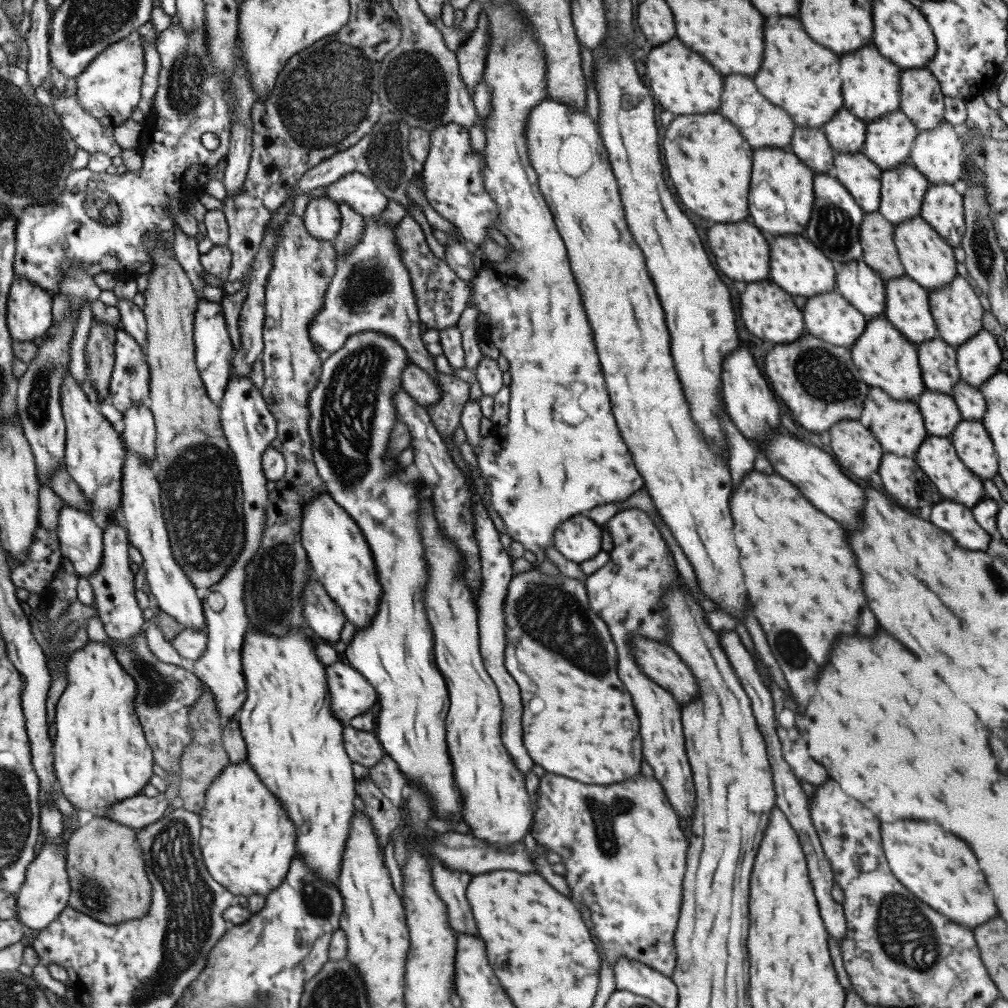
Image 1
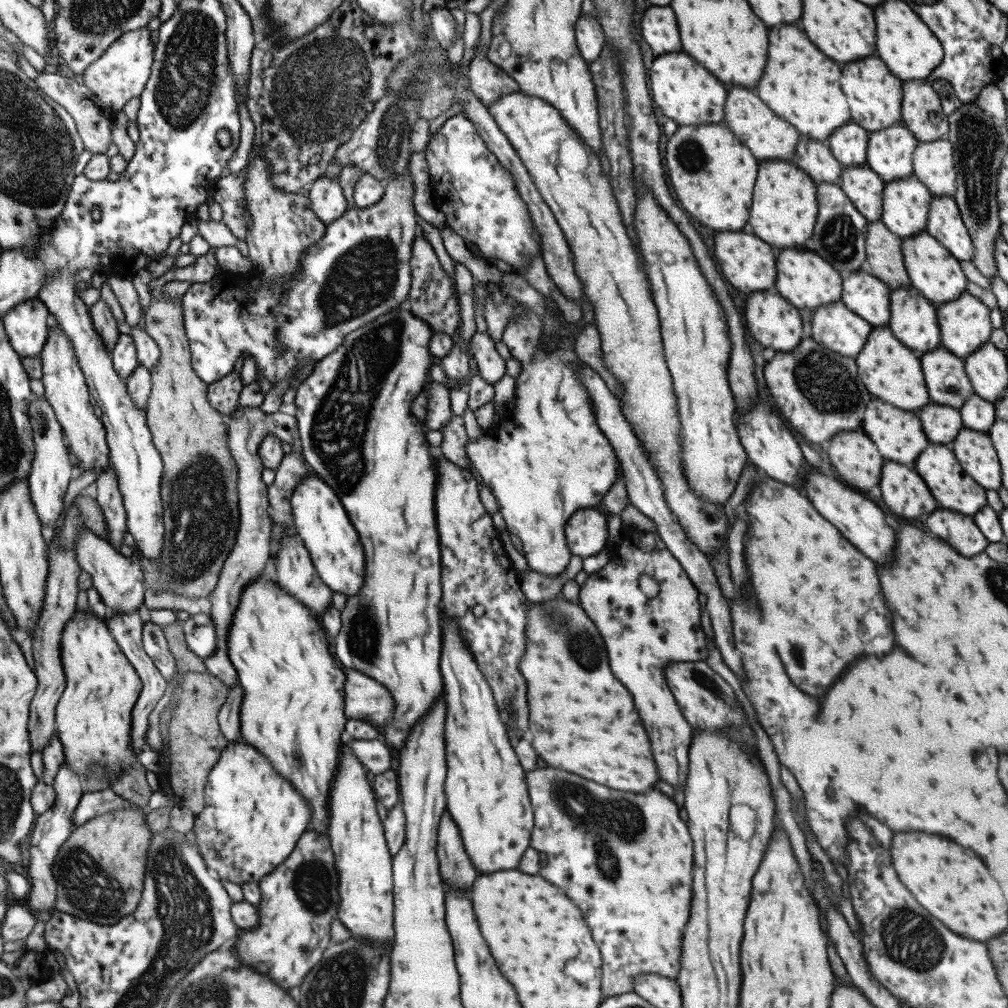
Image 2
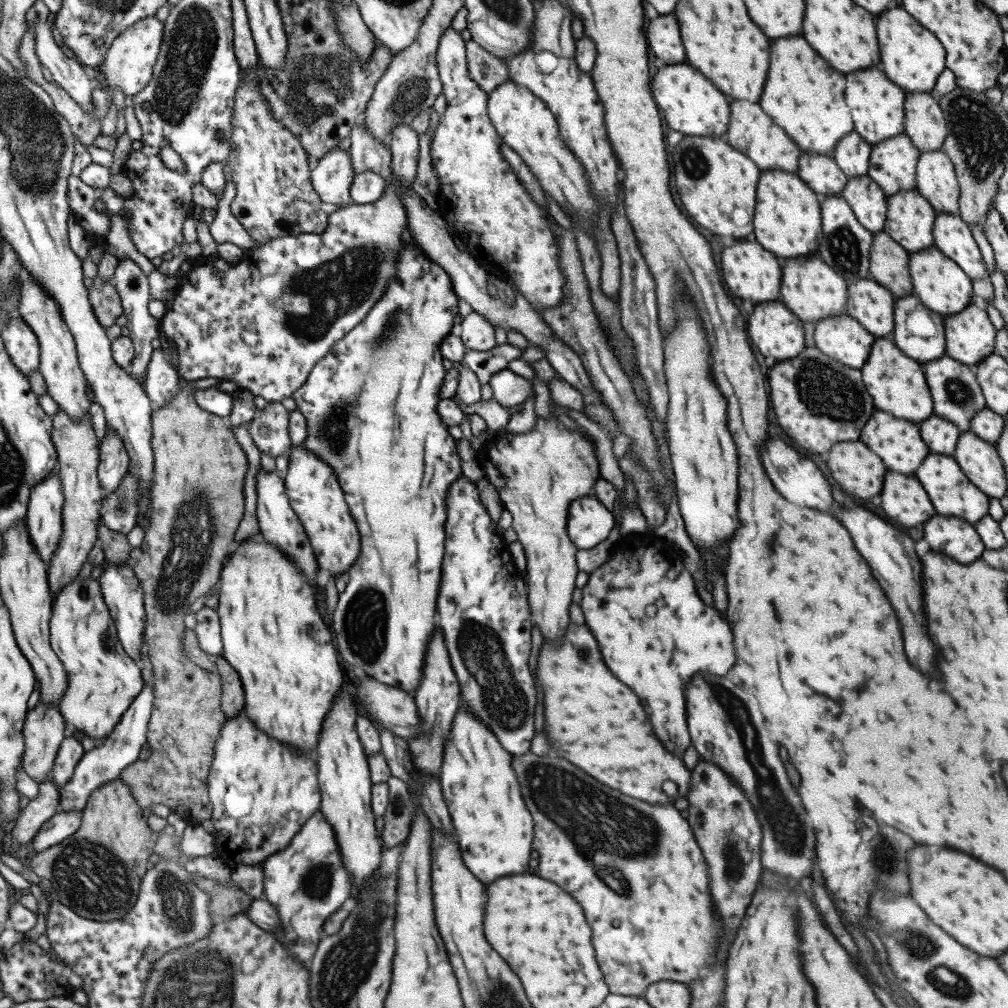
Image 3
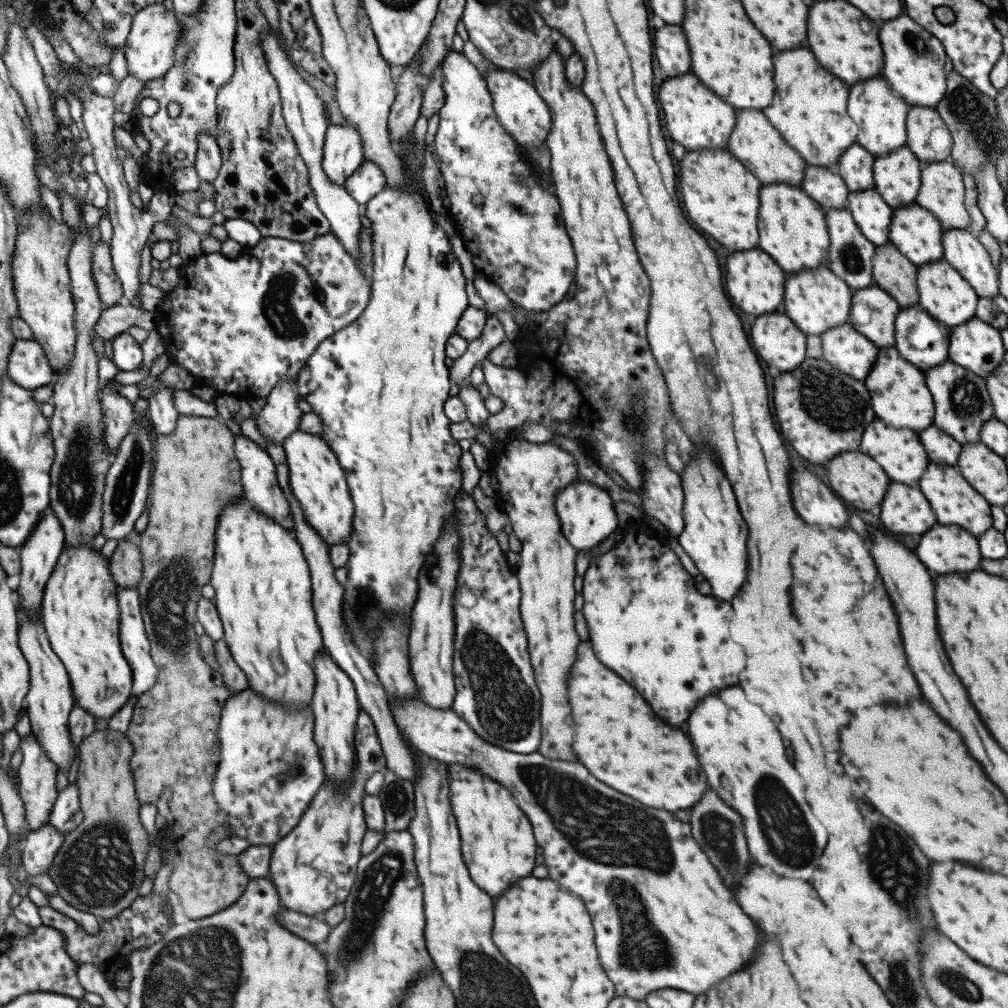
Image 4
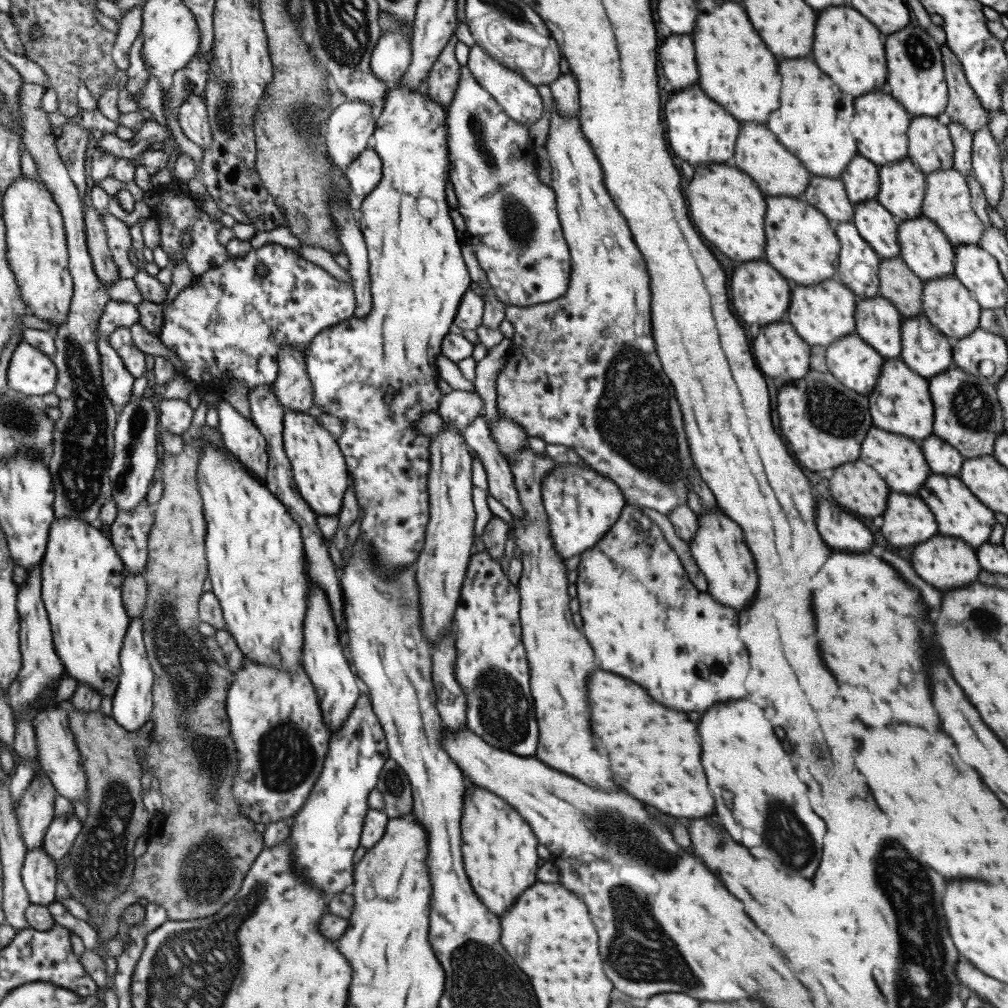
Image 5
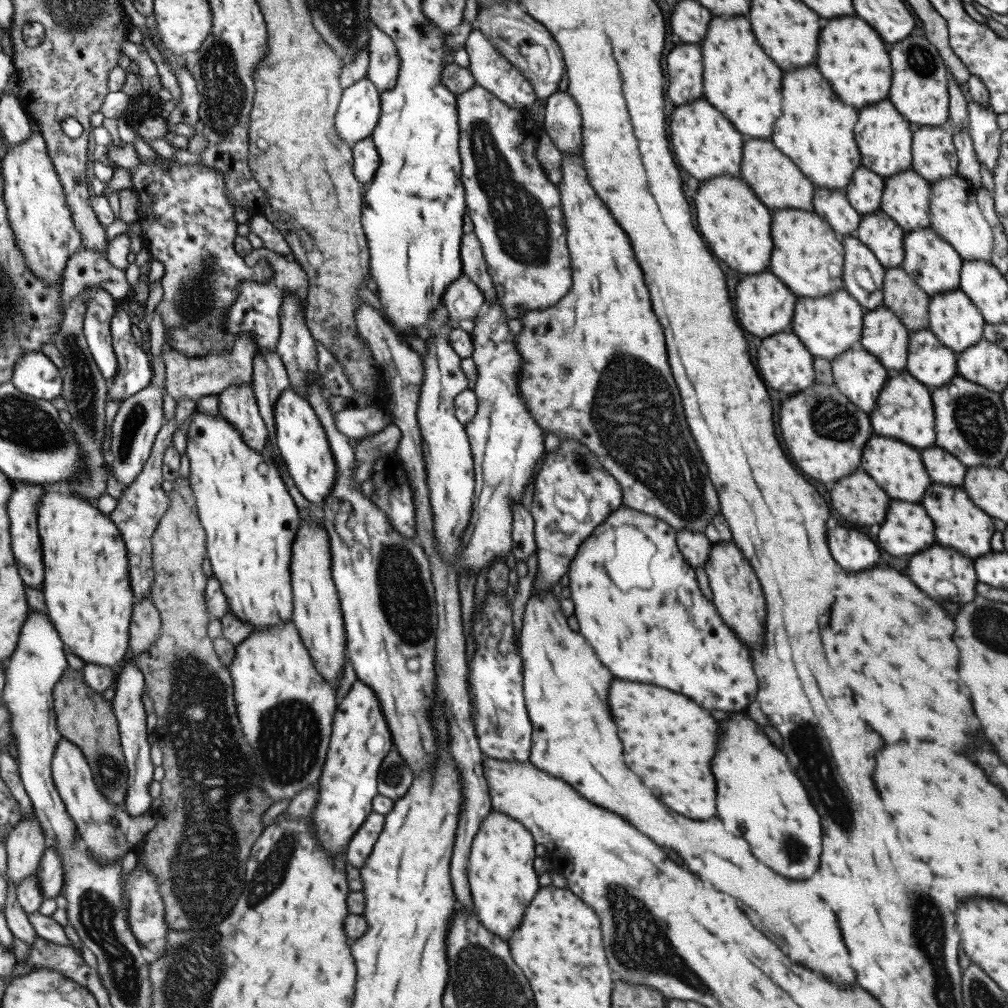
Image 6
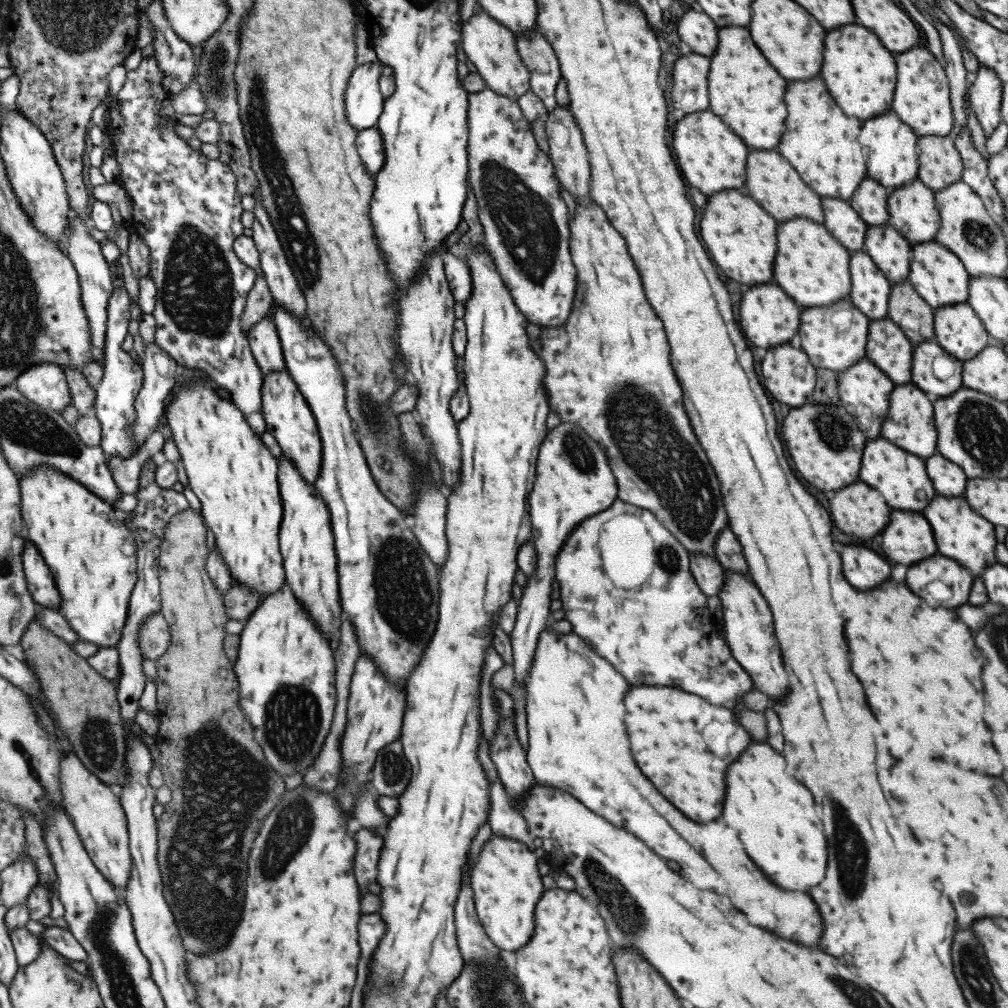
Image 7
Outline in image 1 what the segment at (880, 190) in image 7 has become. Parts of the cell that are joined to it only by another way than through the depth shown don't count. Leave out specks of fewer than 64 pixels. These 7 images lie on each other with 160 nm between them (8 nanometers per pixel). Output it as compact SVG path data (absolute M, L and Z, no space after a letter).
M841 107L822 126L823 134L835 153L861 152L866 124L845 107Z

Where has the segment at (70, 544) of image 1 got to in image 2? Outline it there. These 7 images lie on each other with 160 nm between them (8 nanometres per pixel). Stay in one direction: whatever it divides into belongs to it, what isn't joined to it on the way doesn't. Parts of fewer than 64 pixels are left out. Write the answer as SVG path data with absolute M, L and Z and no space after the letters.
M83 523L79 531L79 540L77 540L77 560L83 568L92 577L93 586L99 592L103 602L107 606L108 613L115 611L129 612L138 610L143 604L143 576L139 566L139 555L125 557L113 547L110 542L99 538L97 534L89 530Z

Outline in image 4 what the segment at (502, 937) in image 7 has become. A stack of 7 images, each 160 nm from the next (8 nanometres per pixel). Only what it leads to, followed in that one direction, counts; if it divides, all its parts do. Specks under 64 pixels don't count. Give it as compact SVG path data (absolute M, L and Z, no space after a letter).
M451 763L446 766L446 773L447 789L450 794L449 802L460 836L460 853L463 862L471 880L487 895L497 896L509 884L513 884L517 878L531 874L531 870L535 866L535 848L537 848L532 826L524 812L521 812L516 805L511 793L475 767Z

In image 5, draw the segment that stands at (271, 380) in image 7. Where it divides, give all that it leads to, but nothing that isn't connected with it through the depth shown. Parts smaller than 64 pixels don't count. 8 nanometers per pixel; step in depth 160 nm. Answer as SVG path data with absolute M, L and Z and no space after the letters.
M285 410L282 416L282 449L290 462L292 479L299 496L314 514L338 514L348 487L349 474L336 439L306 412Z

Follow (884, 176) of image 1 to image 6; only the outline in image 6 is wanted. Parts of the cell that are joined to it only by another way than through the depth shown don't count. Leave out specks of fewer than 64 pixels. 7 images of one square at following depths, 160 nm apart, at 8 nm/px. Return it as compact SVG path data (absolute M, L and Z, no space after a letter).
M931 227L910 230L903 235L904 257L900 267L929 296L958 288L962 258Z

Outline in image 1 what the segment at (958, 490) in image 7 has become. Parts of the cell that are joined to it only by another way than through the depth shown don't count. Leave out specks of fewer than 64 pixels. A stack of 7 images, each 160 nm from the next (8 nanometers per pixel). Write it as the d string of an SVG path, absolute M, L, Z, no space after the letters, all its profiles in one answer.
M925 389L915 403L929 435L949 438L950 432L962 419L954 400L945 393Z

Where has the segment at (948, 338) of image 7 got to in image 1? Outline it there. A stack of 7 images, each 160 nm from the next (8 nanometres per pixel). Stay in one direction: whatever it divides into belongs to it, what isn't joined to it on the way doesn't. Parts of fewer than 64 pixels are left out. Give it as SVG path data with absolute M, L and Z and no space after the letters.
M919 215L902 220L894 226L892 239L896 246L904 274L925 290L944 287L955 272L955 259L951 247Z

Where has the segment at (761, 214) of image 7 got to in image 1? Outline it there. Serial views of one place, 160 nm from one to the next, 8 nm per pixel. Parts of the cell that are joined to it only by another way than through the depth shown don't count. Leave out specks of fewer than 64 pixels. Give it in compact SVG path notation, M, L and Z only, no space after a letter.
M674 115L663 132L661 148L667 176L685 208L715 223L736 223L747 216L752 148L724 116Z

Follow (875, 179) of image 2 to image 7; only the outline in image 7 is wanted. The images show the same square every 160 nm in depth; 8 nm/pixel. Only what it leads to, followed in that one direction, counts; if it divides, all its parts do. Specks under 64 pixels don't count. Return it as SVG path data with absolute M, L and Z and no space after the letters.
M891 225L868 226L863 237L863 250L885 275L889 284L905 281L909 272L911 244Z

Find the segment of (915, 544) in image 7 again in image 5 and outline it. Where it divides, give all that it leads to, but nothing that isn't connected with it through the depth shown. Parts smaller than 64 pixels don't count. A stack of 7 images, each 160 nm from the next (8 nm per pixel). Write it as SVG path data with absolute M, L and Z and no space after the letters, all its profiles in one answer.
M889 492L881 518L883 538L897 548L925 542L938 532L933 514L915 496Z

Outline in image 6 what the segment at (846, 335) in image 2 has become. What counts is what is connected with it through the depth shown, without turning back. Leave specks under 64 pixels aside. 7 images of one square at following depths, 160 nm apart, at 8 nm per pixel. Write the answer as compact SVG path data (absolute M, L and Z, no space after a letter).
M860 346L848 348L830 362L834 385L851 404L869 414L889 377L876 356Z

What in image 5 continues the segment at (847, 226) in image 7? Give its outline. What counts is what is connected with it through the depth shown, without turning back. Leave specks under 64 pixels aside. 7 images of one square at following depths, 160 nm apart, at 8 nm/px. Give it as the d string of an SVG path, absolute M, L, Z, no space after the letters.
M810 175L801 198L821 212L831 224L853 220L853 207L839 178Z

